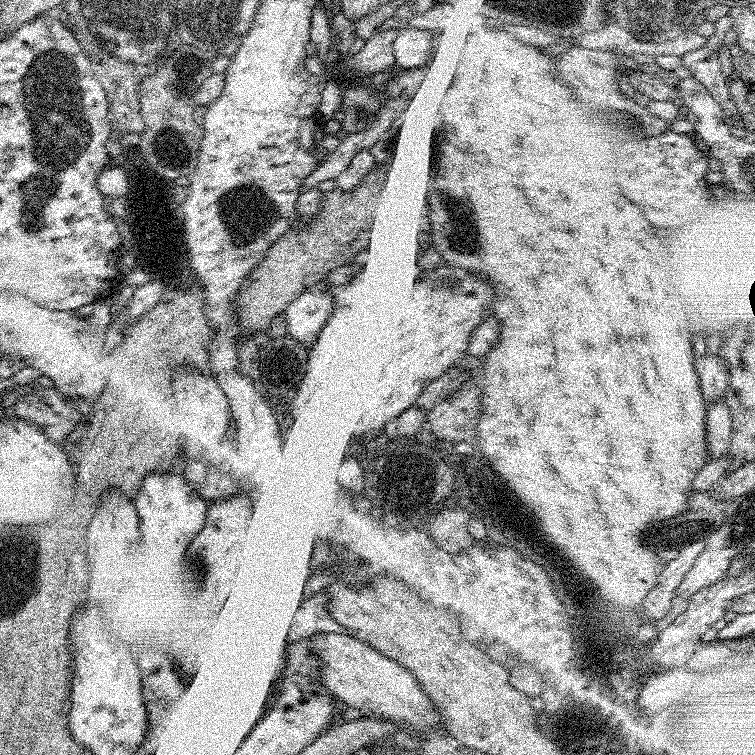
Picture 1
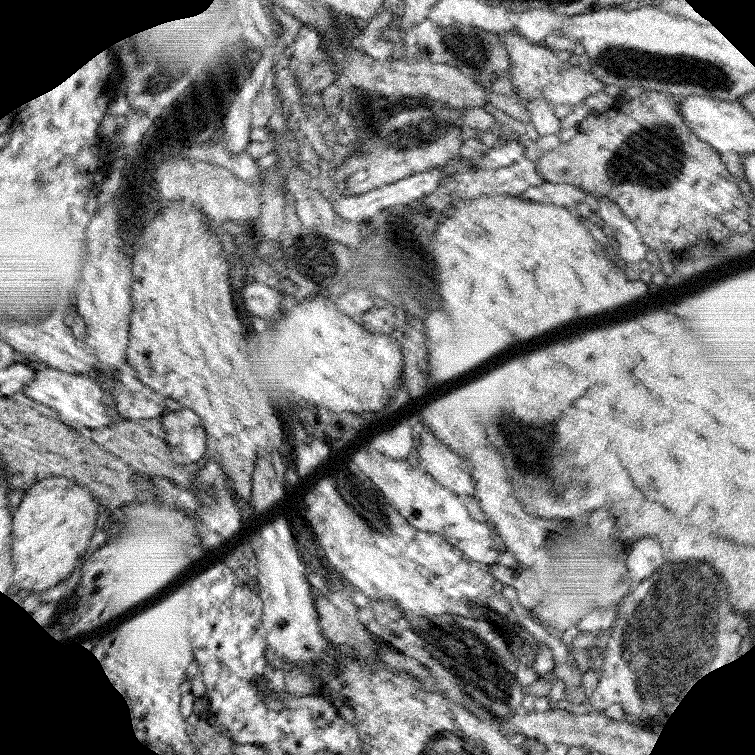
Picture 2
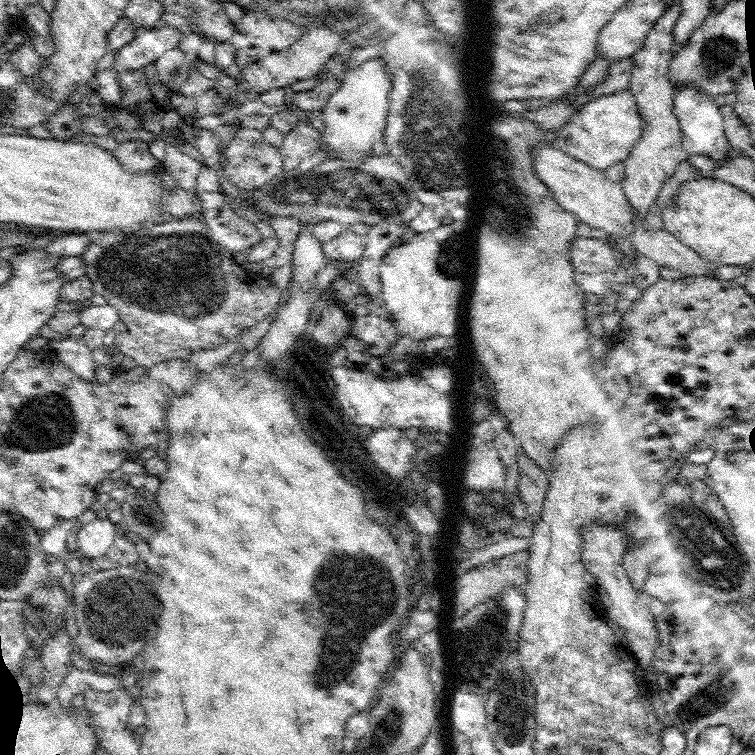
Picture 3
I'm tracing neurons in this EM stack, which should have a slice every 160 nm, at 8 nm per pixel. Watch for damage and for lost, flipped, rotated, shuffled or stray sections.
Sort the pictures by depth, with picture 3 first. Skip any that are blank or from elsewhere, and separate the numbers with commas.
3, 2, 1

